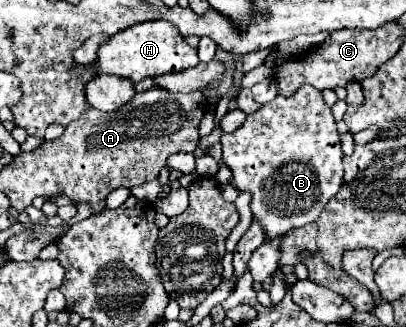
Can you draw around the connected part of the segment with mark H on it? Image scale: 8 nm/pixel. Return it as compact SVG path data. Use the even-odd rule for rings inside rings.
M165 20L141 22L137 26L131 26L129 30L123 30L121 34L109 38L109 42L105 42L97 52L97 66L101 72L129 78L131 82L141 82L145 78L155 78L169 72L181 72L187 66L197 64L197 50L189 46L185 38L179 34L179 30Z

